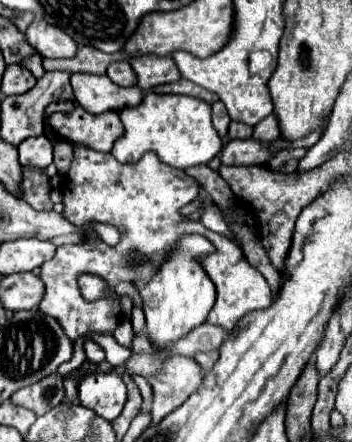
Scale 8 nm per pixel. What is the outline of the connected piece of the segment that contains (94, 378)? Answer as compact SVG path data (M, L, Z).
M92 372L78 382L78 398L84 408L90 408L96 416L112 422L126 404L126 386L114 372Z

